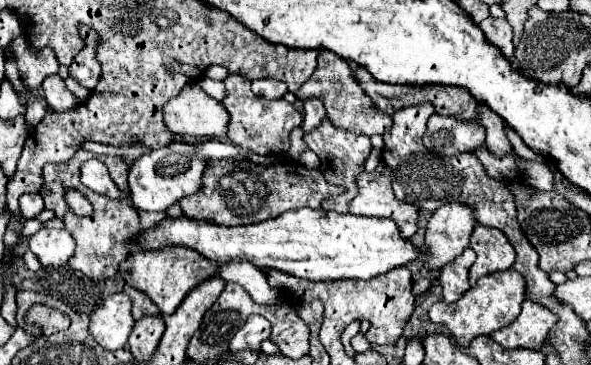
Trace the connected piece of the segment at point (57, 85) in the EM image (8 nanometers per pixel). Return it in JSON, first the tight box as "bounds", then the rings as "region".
{"bounds":[42,75,76,111],"region":[[[58,75],[46,77],[42,83],[42,91],[54,111],[70,111],[76,105],[76,97],[64,87],[64,79],[60,79]]]}

